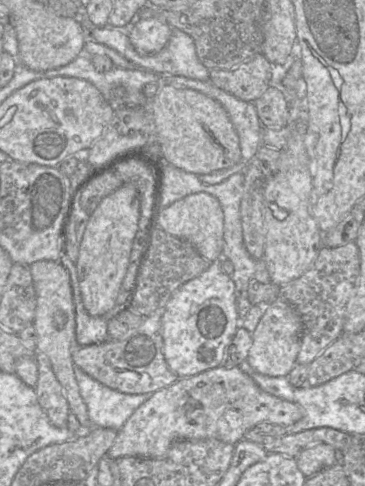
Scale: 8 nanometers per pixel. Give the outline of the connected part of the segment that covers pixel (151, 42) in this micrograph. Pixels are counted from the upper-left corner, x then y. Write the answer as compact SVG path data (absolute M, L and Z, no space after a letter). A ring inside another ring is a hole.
M159 17L136 18L128 31L132 46L142 55L154 54L168 43L173 28Z

